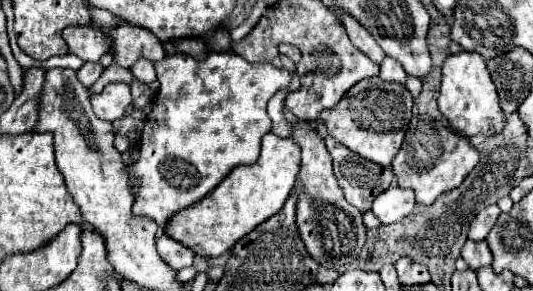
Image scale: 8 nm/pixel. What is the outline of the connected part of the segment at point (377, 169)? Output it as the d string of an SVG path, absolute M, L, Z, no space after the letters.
M332 135L324 137L328 153L334 161L334 175L344 191L346 201L358 211L368 211L378 193L382 193L392 183L392 171L352 153L348 147L340 145Z

